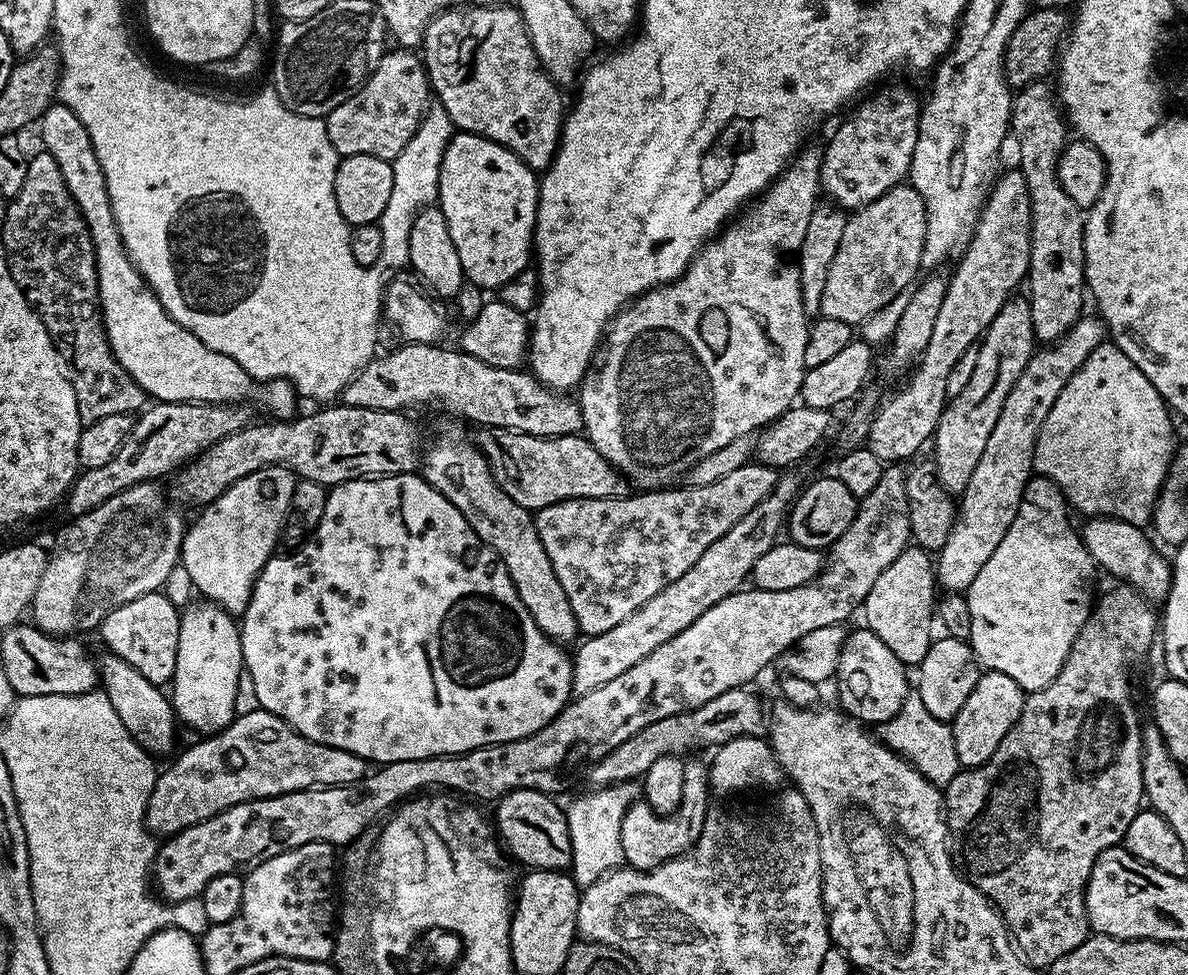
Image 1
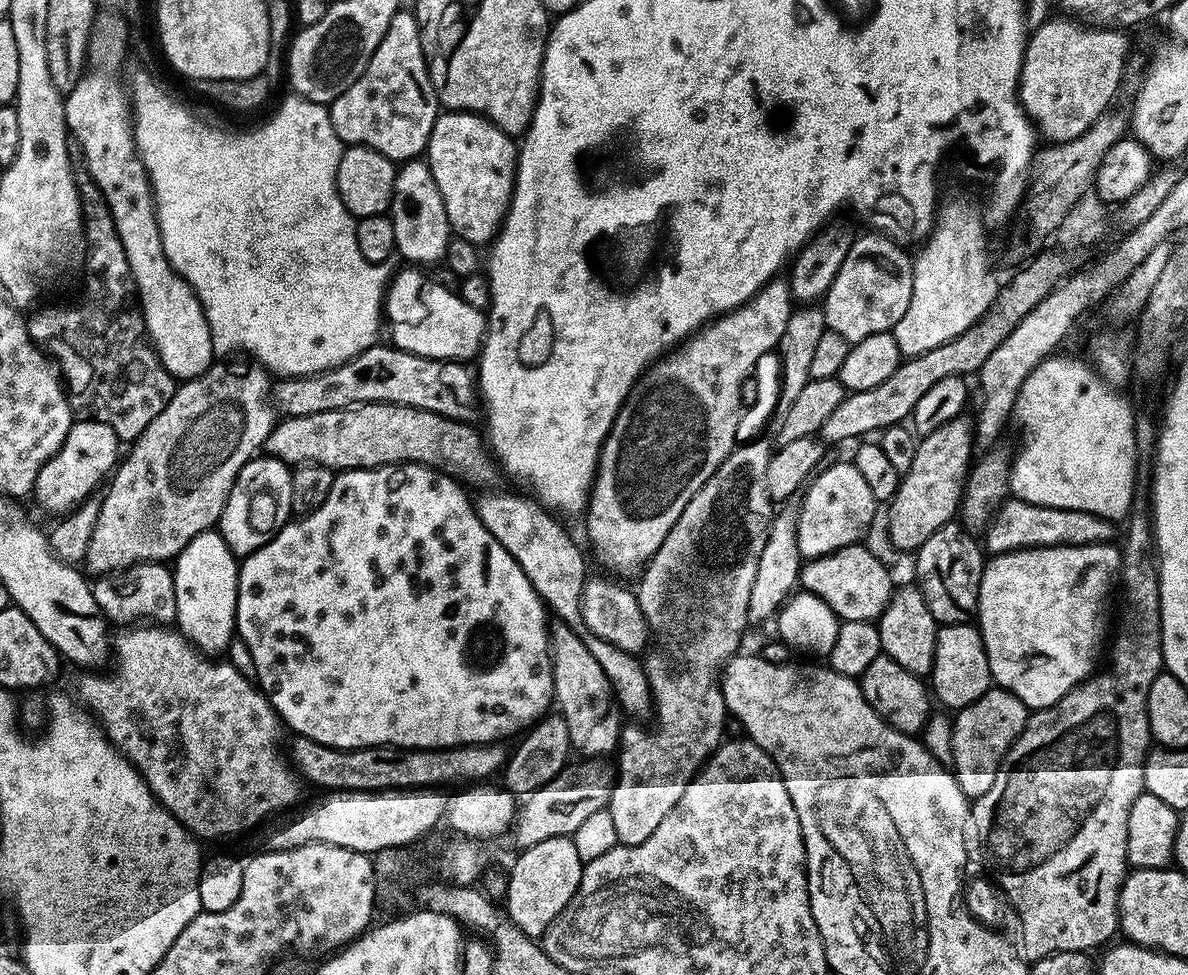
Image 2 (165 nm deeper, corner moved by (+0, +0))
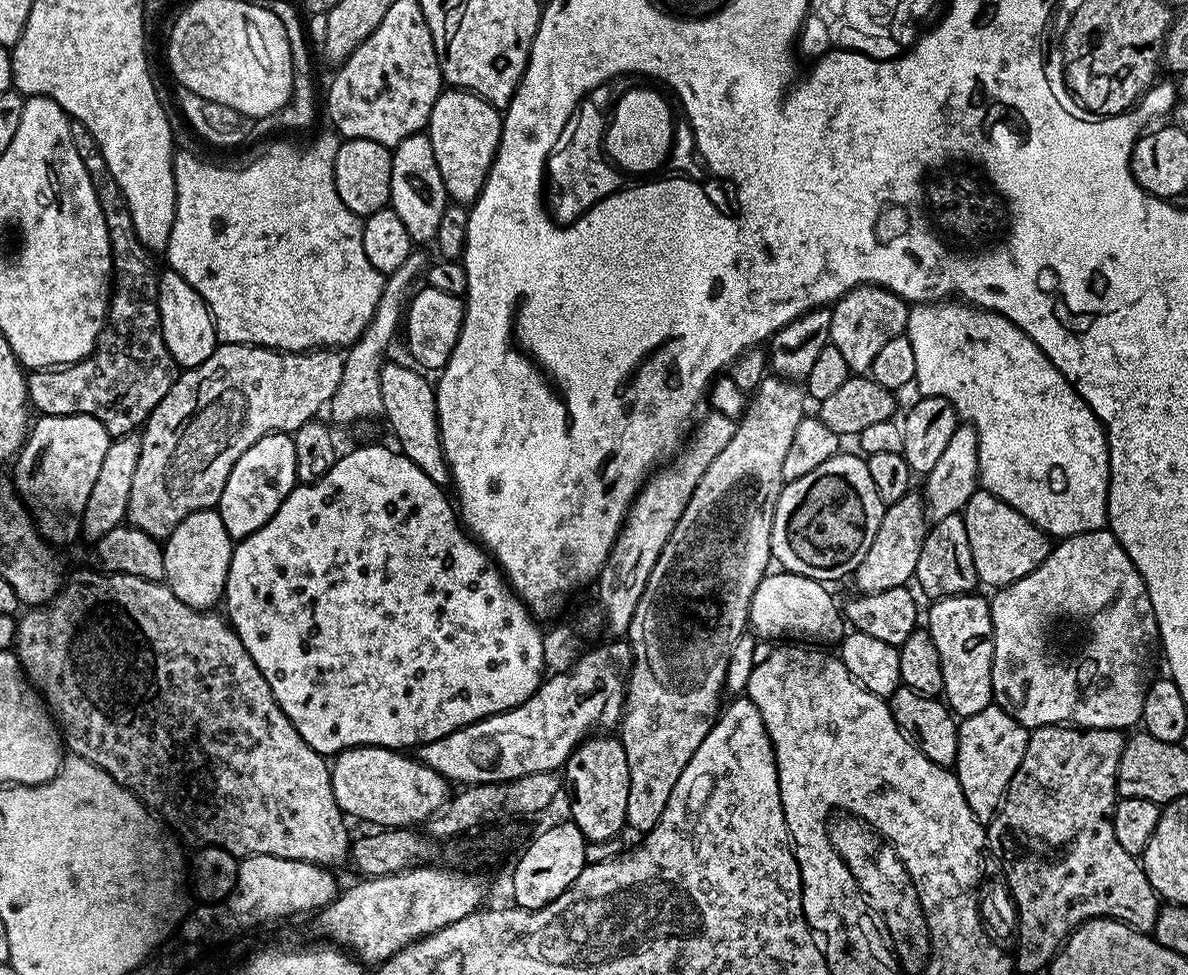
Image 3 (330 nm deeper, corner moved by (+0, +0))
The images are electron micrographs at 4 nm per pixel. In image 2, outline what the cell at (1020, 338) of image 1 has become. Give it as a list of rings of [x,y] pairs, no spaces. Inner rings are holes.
[[[961,414],[924,436],[916,446],[910,470],[900,477],[900,488],[892,495],[888,508],[888,540],[908,554],[934,534],[943,524],[953,523],[964,495],[965,480],[973,463],[974,424]]]

